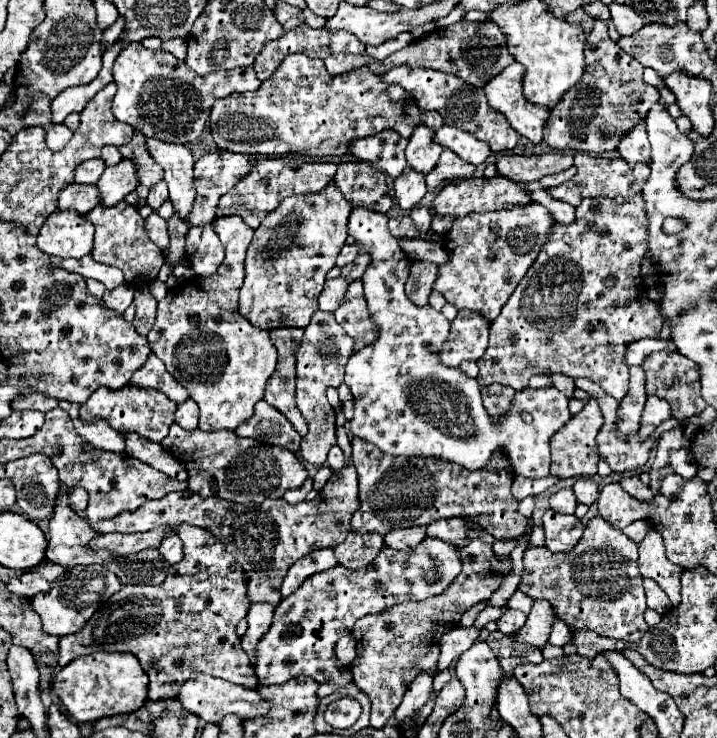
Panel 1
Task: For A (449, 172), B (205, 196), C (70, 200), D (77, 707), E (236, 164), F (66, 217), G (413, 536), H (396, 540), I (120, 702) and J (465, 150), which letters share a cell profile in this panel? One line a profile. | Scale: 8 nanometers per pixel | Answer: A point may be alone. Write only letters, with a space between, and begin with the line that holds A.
A
B E
C
D I
F
G H
J

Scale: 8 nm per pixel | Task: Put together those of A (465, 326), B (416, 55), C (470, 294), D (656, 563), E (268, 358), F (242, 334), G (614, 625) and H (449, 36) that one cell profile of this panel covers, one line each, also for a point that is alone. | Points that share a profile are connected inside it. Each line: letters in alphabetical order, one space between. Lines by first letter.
A
B H
C
D
E F
G

